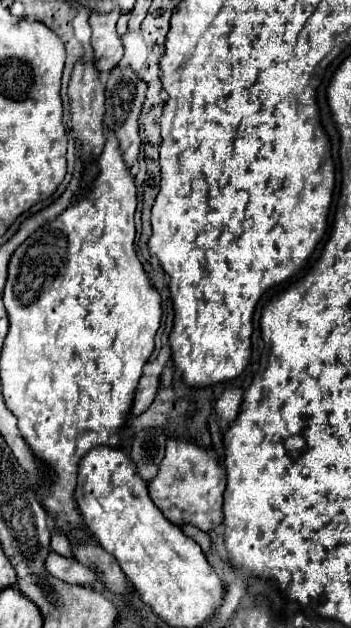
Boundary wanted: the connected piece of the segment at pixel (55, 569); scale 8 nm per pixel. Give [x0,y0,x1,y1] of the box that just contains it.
[46,553,98,585]

